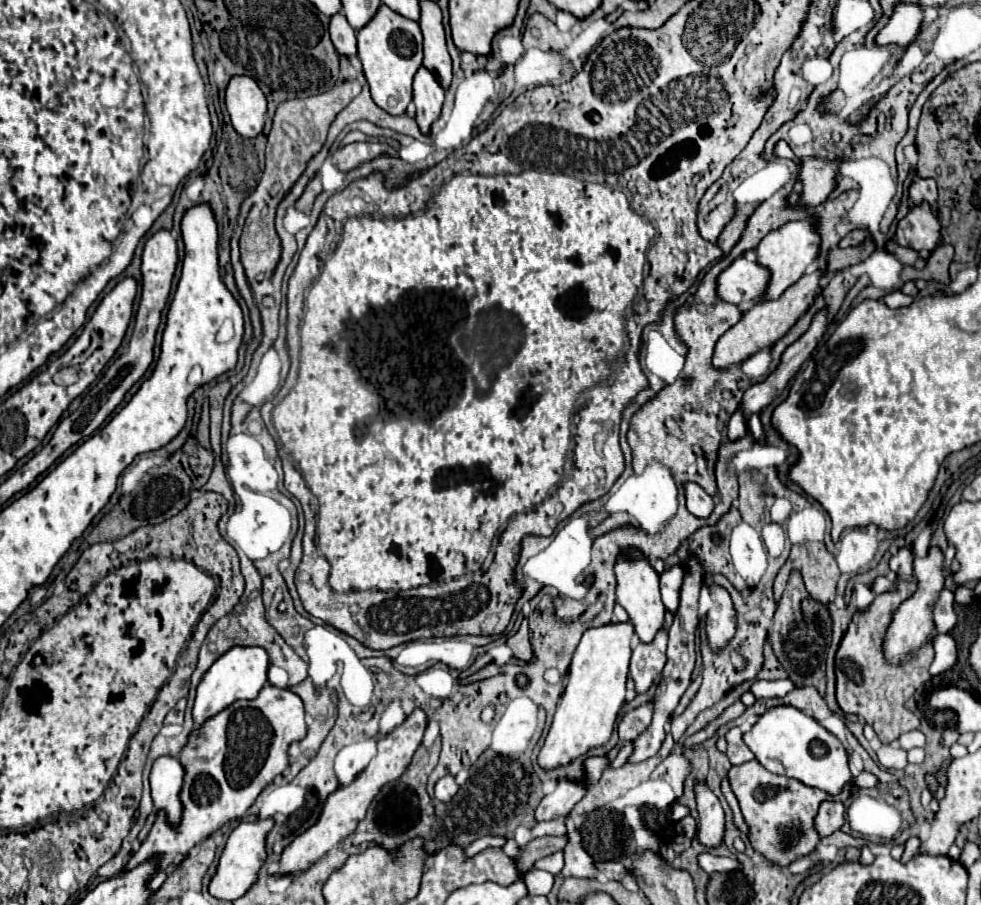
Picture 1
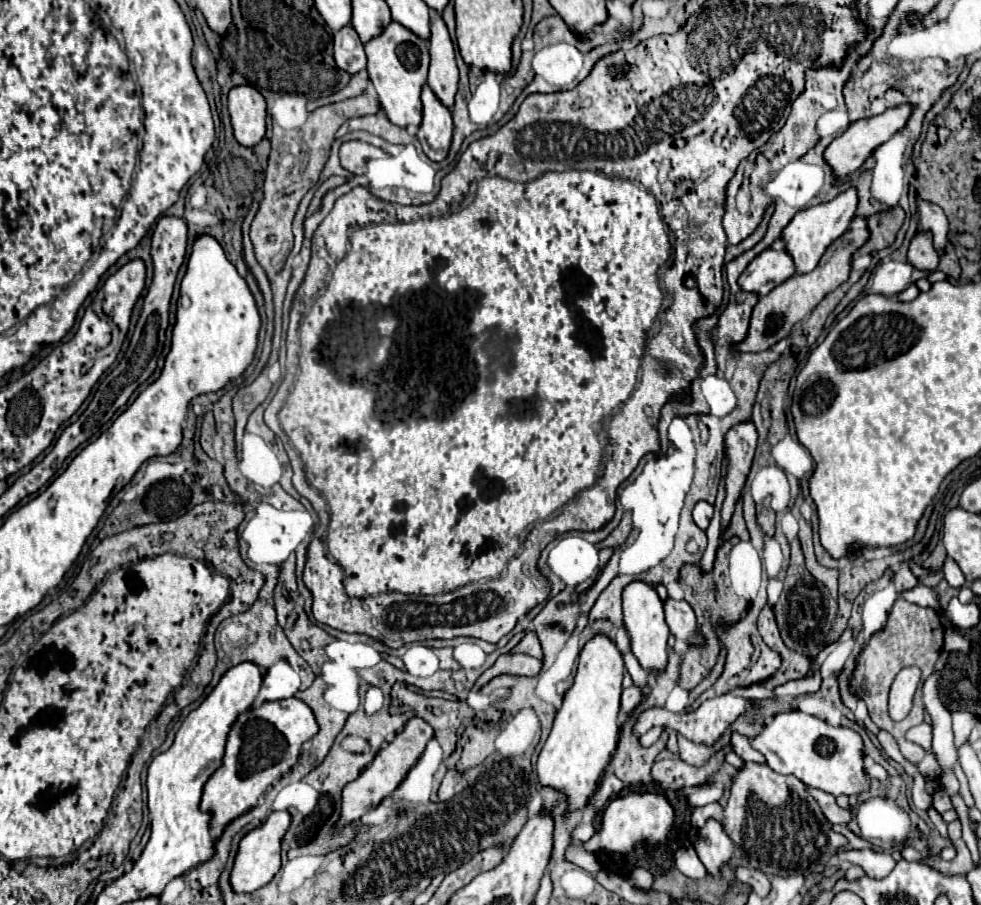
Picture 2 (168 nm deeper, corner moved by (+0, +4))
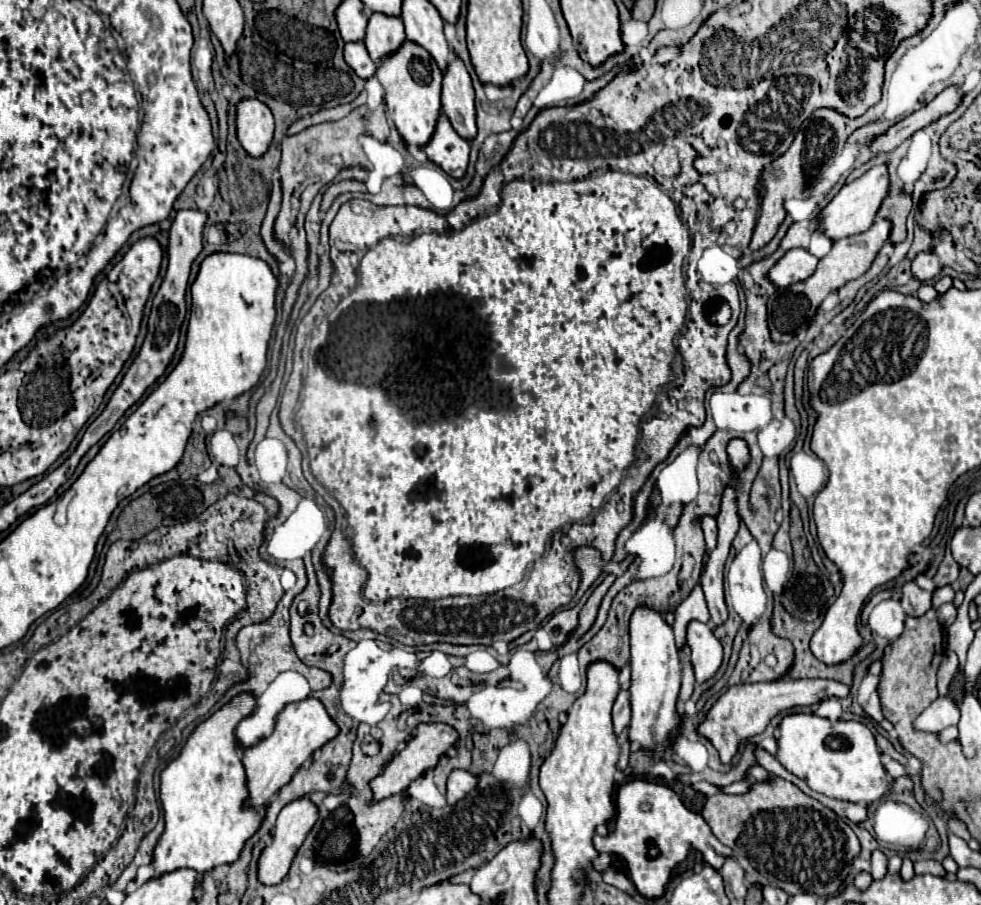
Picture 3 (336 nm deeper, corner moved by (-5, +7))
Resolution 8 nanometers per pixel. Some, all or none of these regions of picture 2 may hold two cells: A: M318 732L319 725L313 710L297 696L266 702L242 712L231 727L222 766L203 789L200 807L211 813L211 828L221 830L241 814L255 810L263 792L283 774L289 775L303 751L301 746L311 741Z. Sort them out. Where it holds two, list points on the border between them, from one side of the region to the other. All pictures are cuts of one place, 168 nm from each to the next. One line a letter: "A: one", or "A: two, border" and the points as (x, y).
A: one

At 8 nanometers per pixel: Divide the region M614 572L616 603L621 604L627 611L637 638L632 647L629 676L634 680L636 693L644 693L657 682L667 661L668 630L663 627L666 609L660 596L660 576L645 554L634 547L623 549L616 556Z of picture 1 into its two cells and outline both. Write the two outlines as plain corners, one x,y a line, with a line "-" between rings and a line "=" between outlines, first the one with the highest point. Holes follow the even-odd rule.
639,548
623,549
616,556
614,564
616,575
616,603
627,611
629,619
635,628
637,640
652,642
653,637
664,625
665,605
660,596
660,576
652,563
=
659,629
652,642
637,640
632,647
629,676
634,680
636,693
644,693
655,682
666,664
668,630

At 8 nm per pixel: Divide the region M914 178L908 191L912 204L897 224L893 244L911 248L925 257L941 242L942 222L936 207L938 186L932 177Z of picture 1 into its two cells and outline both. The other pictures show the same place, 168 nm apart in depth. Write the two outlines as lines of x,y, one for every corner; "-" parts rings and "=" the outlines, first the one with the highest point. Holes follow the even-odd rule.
915,175
914,178
908,191
911,202
919,204
923,202
923,200
927,200
932,208
937,209
938,186
936,180
932,177
922,177
918,175
=
927,200
919,204
912,203
907,214
897,224
893,244
911,248
925,257
941,242
941,229
939,213

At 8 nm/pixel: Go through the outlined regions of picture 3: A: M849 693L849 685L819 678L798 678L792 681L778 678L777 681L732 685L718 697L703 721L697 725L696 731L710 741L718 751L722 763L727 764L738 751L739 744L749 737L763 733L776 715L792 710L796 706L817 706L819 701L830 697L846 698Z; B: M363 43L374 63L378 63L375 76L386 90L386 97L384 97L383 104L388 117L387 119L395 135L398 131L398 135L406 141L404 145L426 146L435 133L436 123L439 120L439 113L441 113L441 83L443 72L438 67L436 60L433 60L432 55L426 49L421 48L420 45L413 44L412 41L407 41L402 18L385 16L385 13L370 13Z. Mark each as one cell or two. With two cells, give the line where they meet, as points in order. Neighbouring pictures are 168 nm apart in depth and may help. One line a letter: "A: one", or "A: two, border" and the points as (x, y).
A: one
B: two, border (406, 41), (391, 53), (377, 62)

